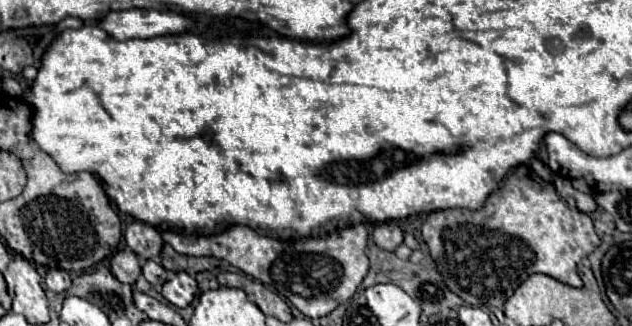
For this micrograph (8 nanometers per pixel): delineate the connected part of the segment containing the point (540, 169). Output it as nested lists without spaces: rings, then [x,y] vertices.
[[[532,159],[530,167],[532,167],[532,169],[534,169],[534,173],[536,173],[536,175],[540,175],[542,179],[546,179],[546,181],[550,181],[550,183],[554,181],[554,173],[552,173],[552,171],[550,171],[550,167],[548,167],[548,165],[544,165],[542,161]]]

